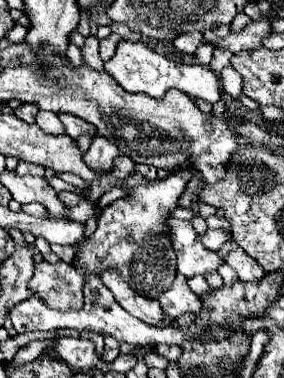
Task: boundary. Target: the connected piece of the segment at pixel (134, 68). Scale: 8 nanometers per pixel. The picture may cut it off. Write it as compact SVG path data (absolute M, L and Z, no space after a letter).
M118 42L114 56L104 64L104 70L126 90L134 94L148 94L152 98L160 98L166 90L178 88L186 92L188 96L198 96L210 104L220 100L220 80L218 76L204 66L188 66L188 64L176 64L162 54L156 54L152 48L148 48L144 42Z

